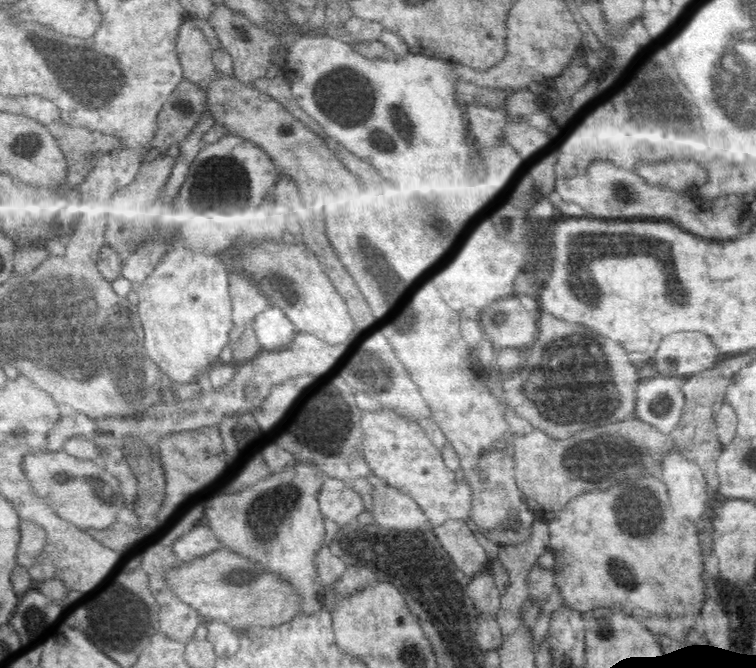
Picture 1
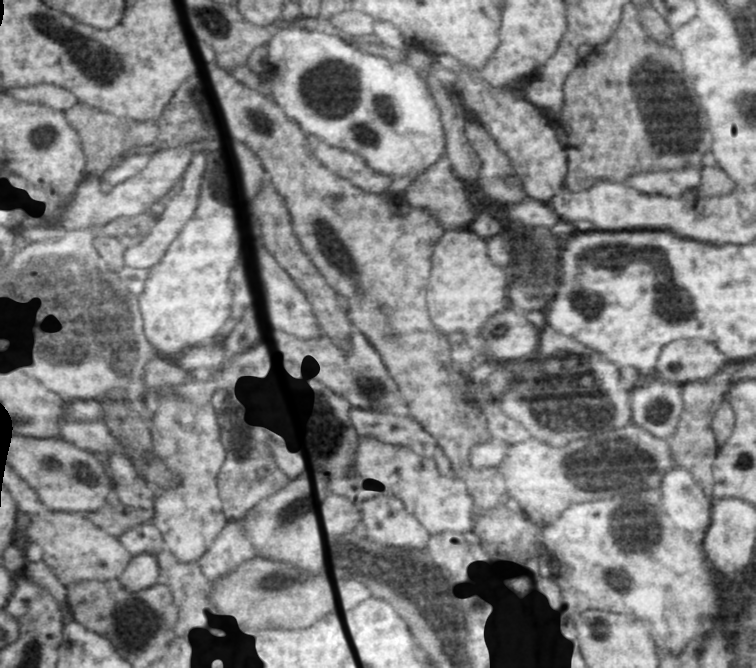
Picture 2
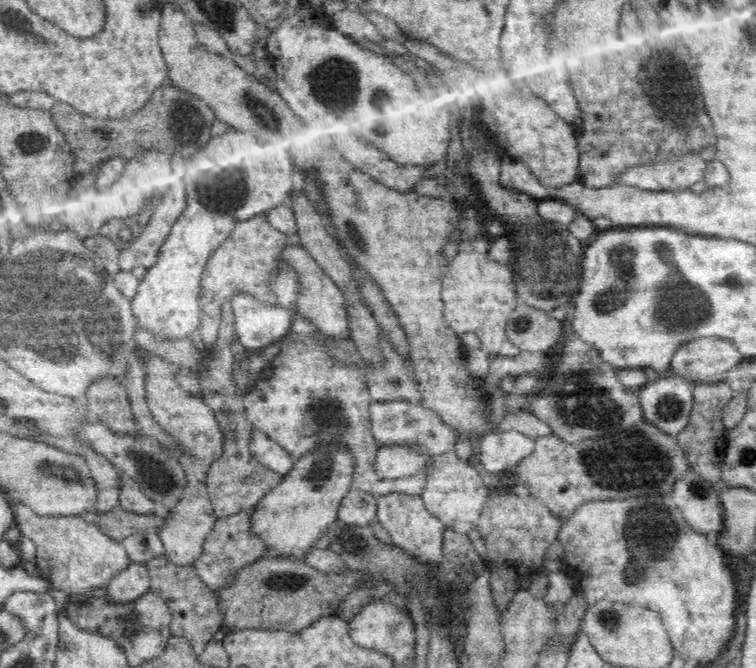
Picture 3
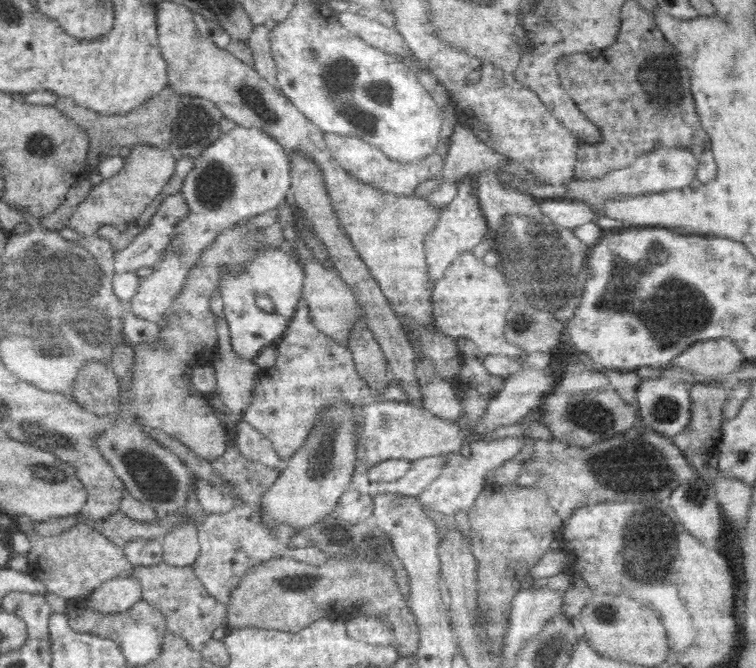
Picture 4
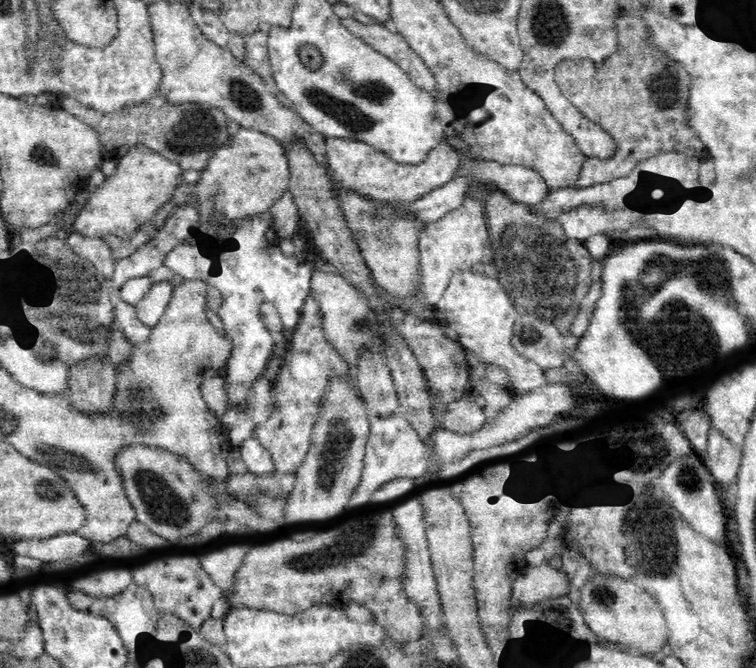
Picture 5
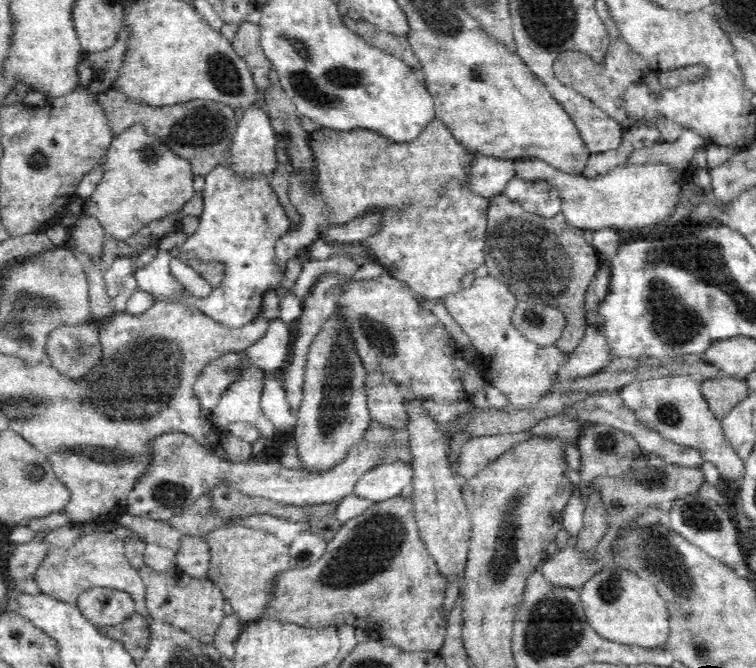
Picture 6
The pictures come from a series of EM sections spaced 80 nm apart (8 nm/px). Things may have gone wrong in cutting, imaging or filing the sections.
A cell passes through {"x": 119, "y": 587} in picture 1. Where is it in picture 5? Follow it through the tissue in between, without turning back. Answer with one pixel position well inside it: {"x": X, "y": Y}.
{"x": 134, "y": 615}

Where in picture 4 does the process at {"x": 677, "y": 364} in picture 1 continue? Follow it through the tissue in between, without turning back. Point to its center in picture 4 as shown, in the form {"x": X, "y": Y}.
{"x": 710, "y": 359}

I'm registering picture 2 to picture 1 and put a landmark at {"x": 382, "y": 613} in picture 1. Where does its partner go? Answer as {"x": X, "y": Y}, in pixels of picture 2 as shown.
{"x": 376, "y": 624}

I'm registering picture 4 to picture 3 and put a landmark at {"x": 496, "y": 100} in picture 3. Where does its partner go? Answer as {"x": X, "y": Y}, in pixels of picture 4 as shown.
{"x": 492, "y": 104}

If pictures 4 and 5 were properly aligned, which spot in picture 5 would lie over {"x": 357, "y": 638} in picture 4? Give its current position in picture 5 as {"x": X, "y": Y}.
{"x": 352, "y": 622}

